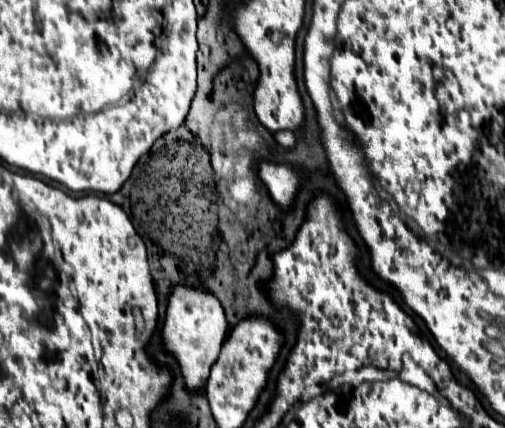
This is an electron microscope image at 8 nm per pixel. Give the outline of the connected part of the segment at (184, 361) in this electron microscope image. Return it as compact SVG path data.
M181 283L173 287L173 291L169 293L167 313L161 329L161 343L163 343L163 351L175 357L185 381L185 389L191 395L203 393L205 381L209 377L209 369L217 361L219 349L227 333L229 333L229 323L225 319L225 311L211 291L199 287L187 287Z

